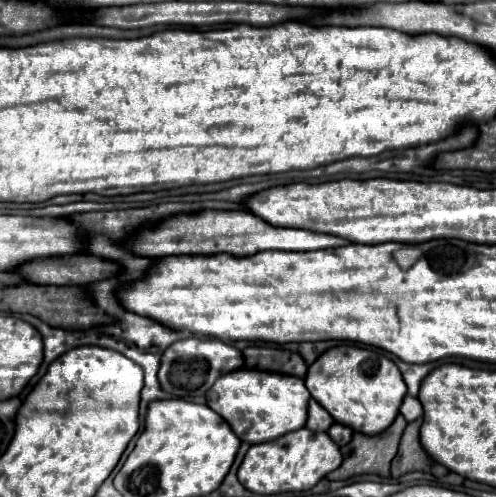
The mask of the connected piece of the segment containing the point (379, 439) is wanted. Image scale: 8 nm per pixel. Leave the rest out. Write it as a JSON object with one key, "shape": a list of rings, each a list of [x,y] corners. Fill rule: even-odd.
{"shape":[[[399,414],[383,434],[367,436],[355,432],[353,440],[341,448],[341,468],[337,468],[337,472],[331,472],[329,480],[347,480],[359,474],[379,474],[383,478],[389,478],[391,460],[397,454],[397,446],[405,426],[407,420]]]}

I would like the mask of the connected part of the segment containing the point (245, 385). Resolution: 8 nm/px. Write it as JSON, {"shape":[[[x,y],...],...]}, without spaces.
{"shape":[[[243,366],[237,372],[229,372],[229,376],[221,376],[221,380],[213,384],[207,392],[207,406],[223,416],[243,442],[261,444],[303,428],[307,422],[309,398],[303,378]]]}

